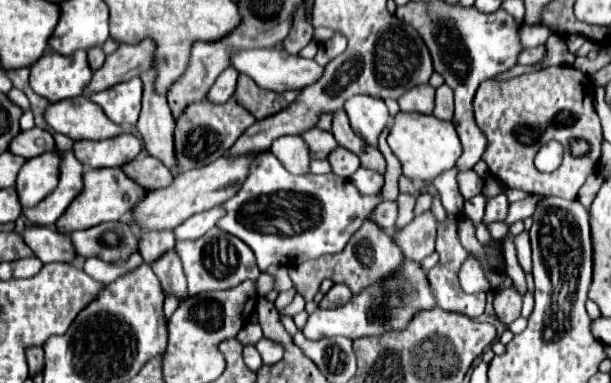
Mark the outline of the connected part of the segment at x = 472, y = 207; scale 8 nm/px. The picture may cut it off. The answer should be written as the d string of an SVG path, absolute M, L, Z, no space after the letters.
M481 193L481 195L475 195L473 199L465 201L465 209L463 209L463 213L465 213L467 217L471 217L471 221L473 221L475 225L479 225L479 223L481 223L481 217L483 217L485 203L487 203L487 197L485 197L485 193Z

